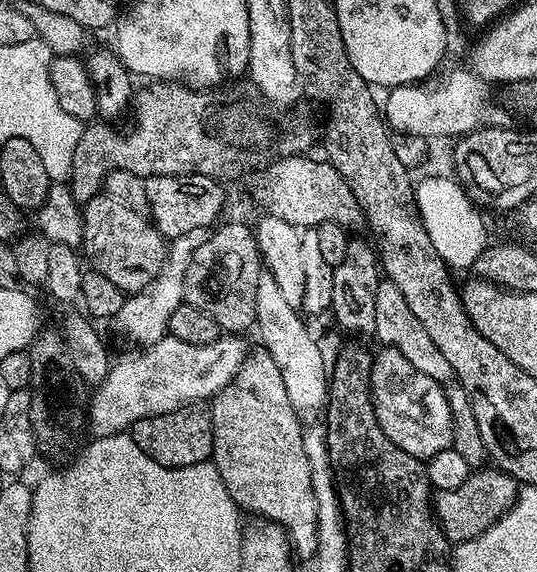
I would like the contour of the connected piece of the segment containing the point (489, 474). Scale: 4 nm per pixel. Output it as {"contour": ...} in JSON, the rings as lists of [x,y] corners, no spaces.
{"contour":[[[500,469],[485,470],[474,470],[467,477],[467,481],[459,485],[459,489],[438,491],[432,496],[433,514],[450,544],[478,539],[487,529],[491,529],[491,525],[495,525],[499,517],[505,515],[517,498],[519,484],[512,475]]]}

